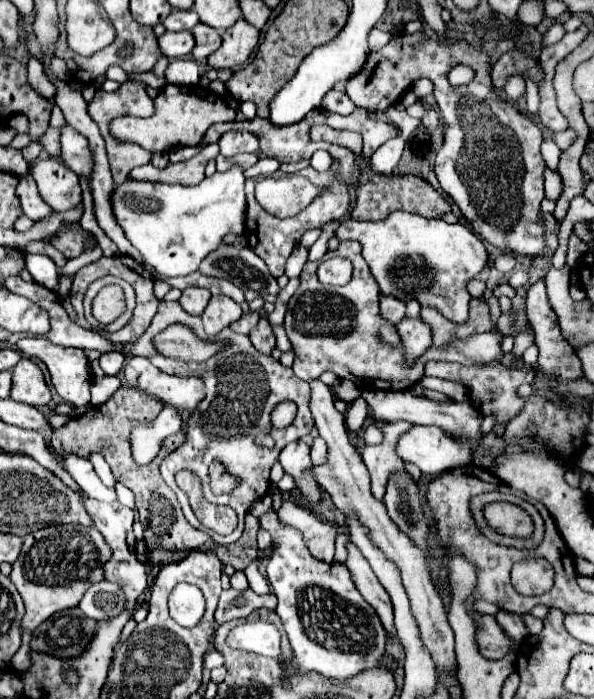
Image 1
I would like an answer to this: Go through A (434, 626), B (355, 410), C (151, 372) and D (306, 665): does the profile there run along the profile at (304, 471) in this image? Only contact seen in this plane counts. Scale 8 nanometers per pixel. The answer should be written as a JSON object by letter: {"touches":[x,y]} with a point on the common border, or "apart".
{"A":{"touches":[313,478]},"B":"apart","C":"apart","D":"apart"}

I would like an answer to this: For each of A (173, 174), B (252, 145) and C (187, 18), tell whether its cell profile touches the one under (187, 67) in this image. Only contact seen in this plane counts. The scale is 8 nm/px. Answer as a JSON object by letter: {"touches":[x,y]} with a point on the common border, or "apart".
{"A":"apart","B":"apart","C":"apart"}

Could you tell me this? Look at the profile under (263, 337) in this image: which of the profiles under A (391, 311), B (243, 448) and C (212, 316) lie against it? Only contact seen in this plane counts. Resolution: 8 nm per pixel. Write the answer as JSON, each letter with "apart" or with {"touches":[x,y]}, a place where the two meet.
{"A":"apart","B":{"touches":[256,348]},"C":"apart"}

